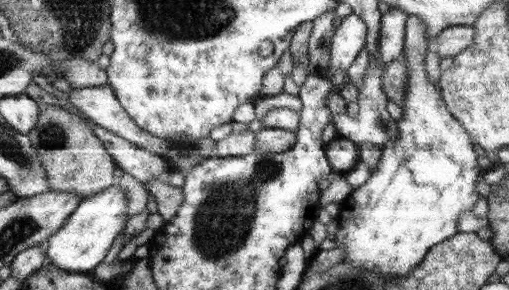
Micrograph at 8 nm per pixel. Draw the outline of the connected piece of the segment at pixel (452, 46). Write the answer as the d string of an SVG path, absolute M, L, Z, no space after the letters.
M452 26L444 29L432 43L432 49L442 58L453 58L473 45L476 39L473 26Z

